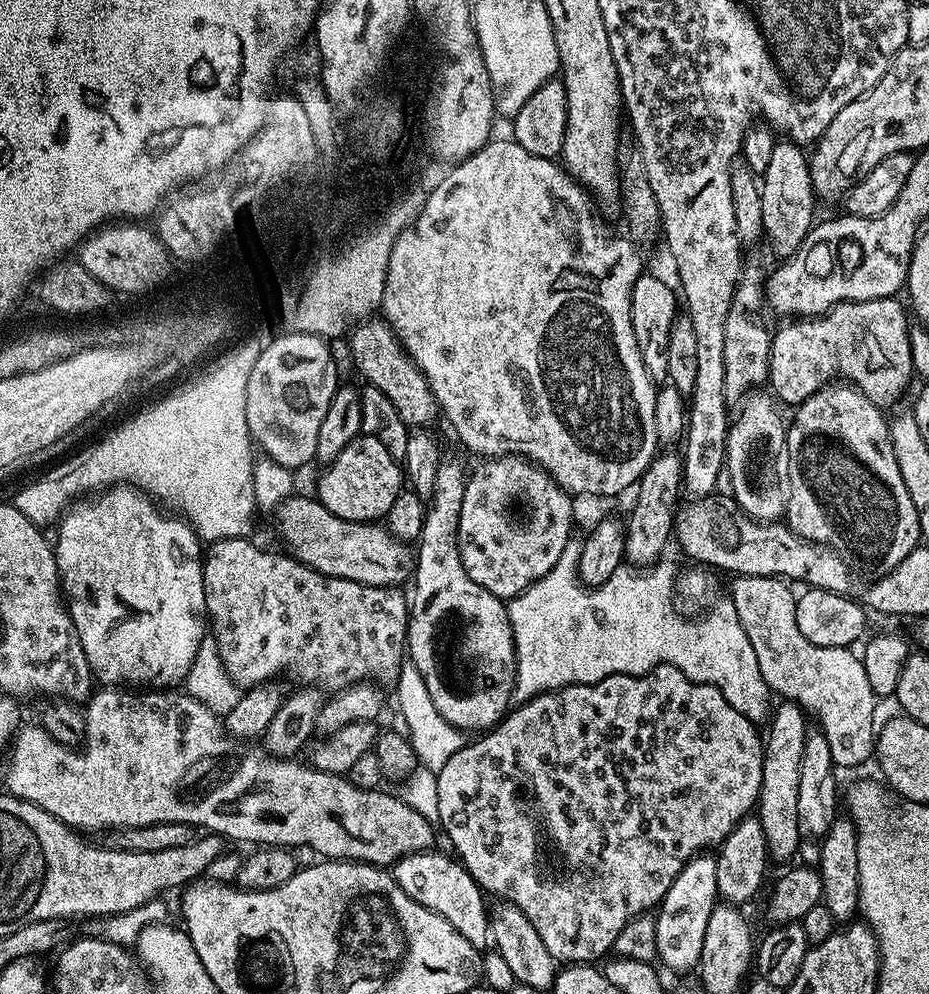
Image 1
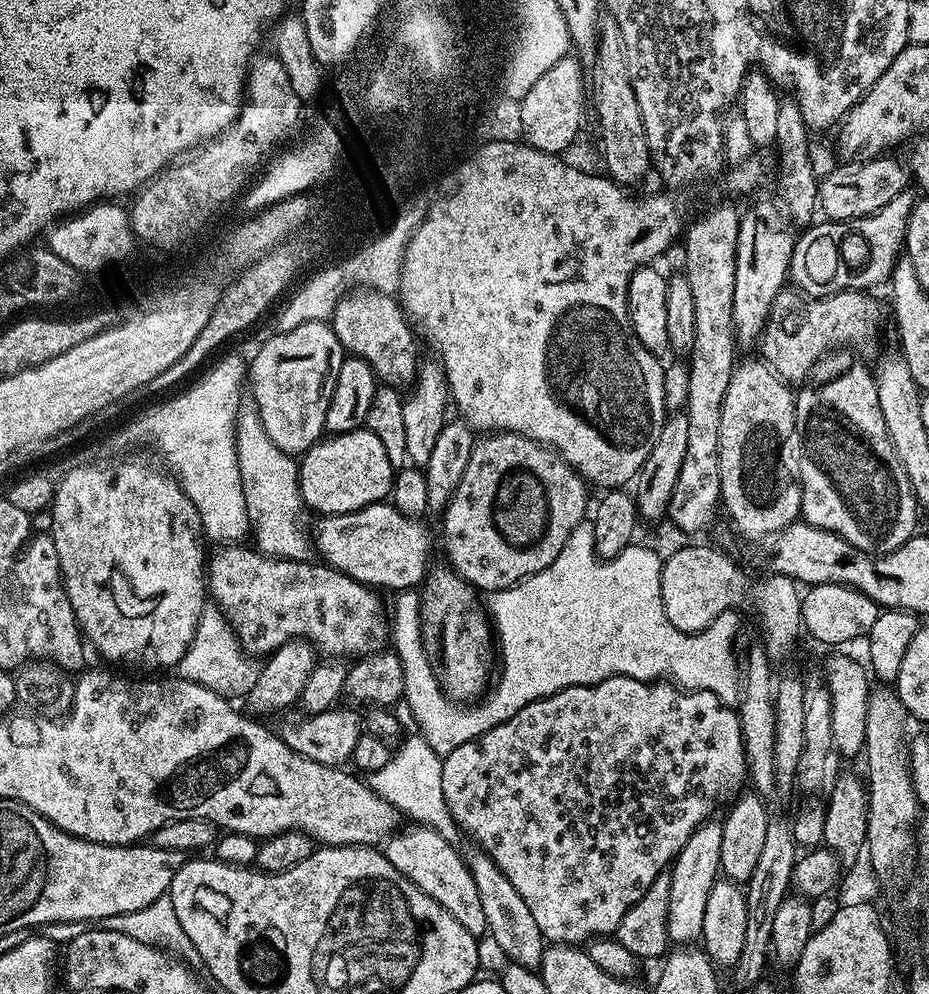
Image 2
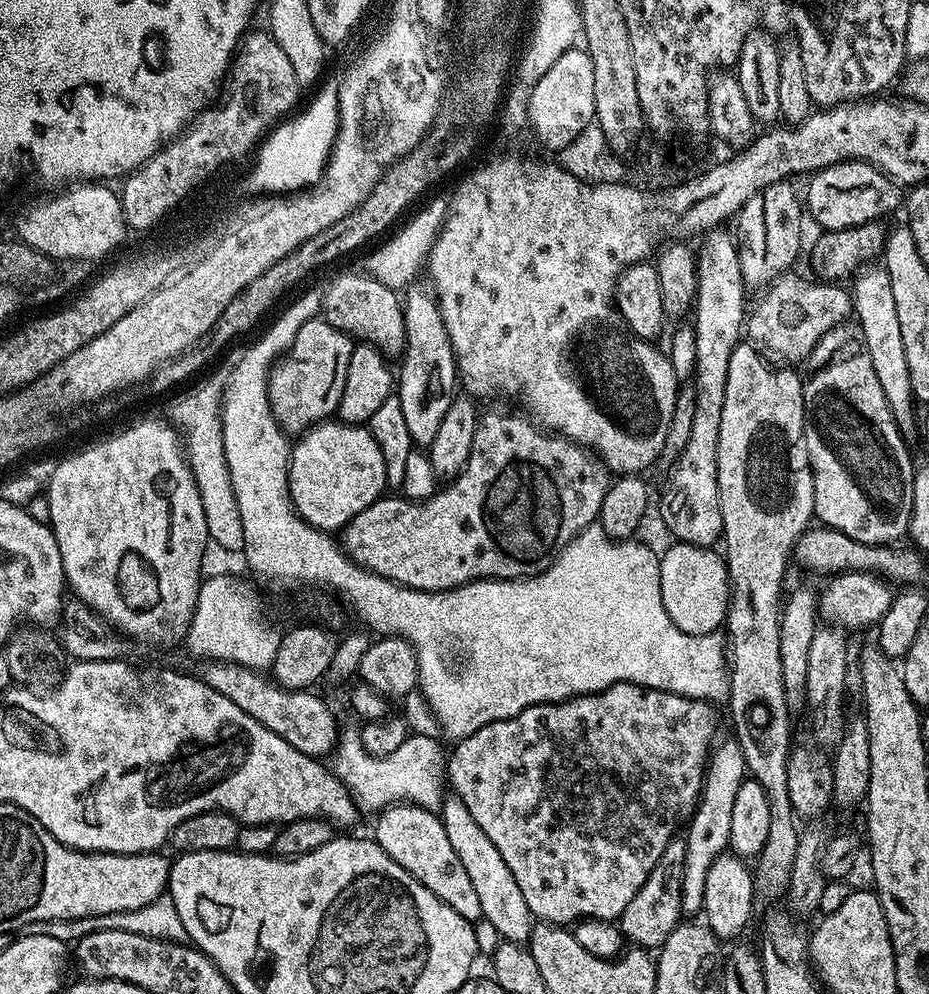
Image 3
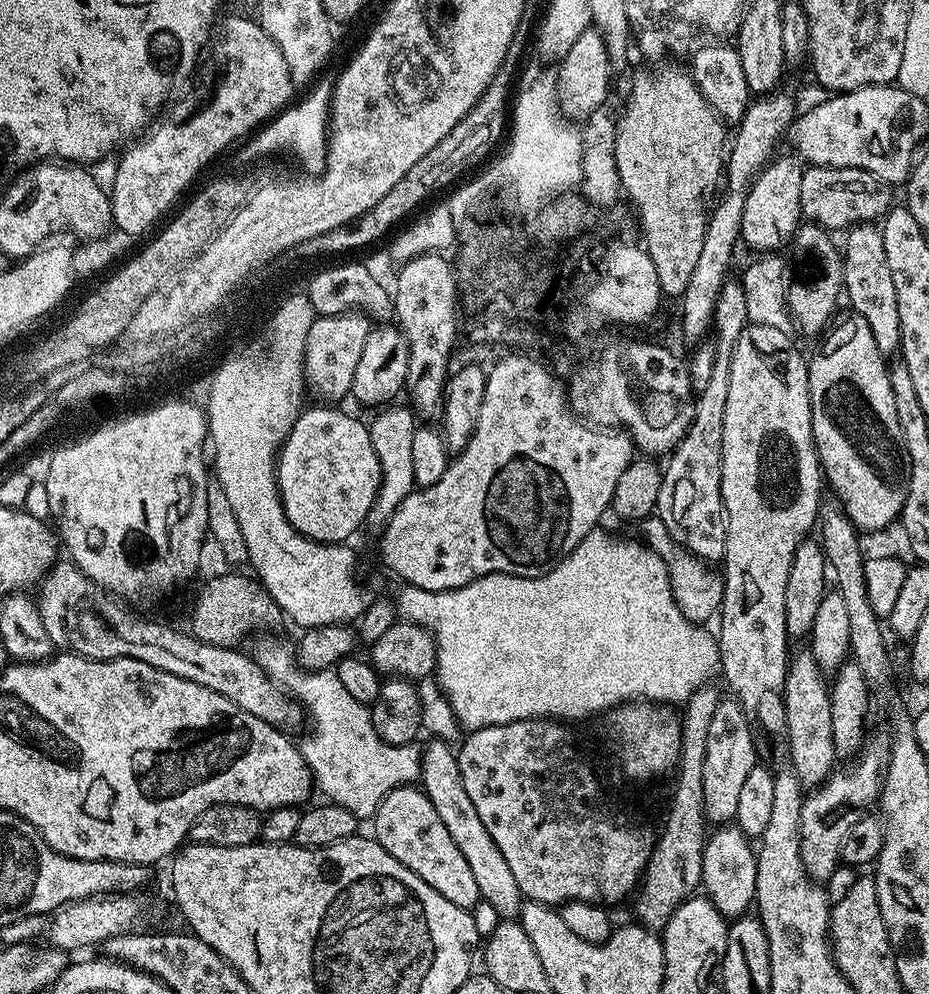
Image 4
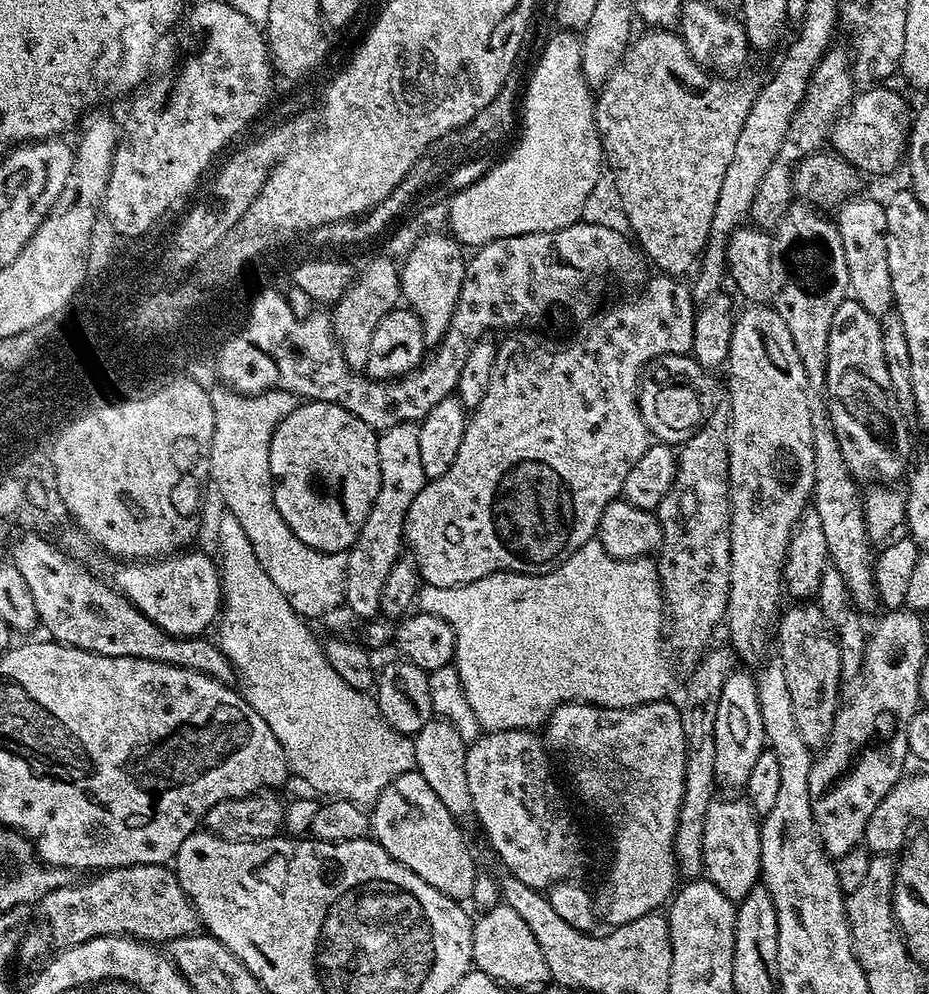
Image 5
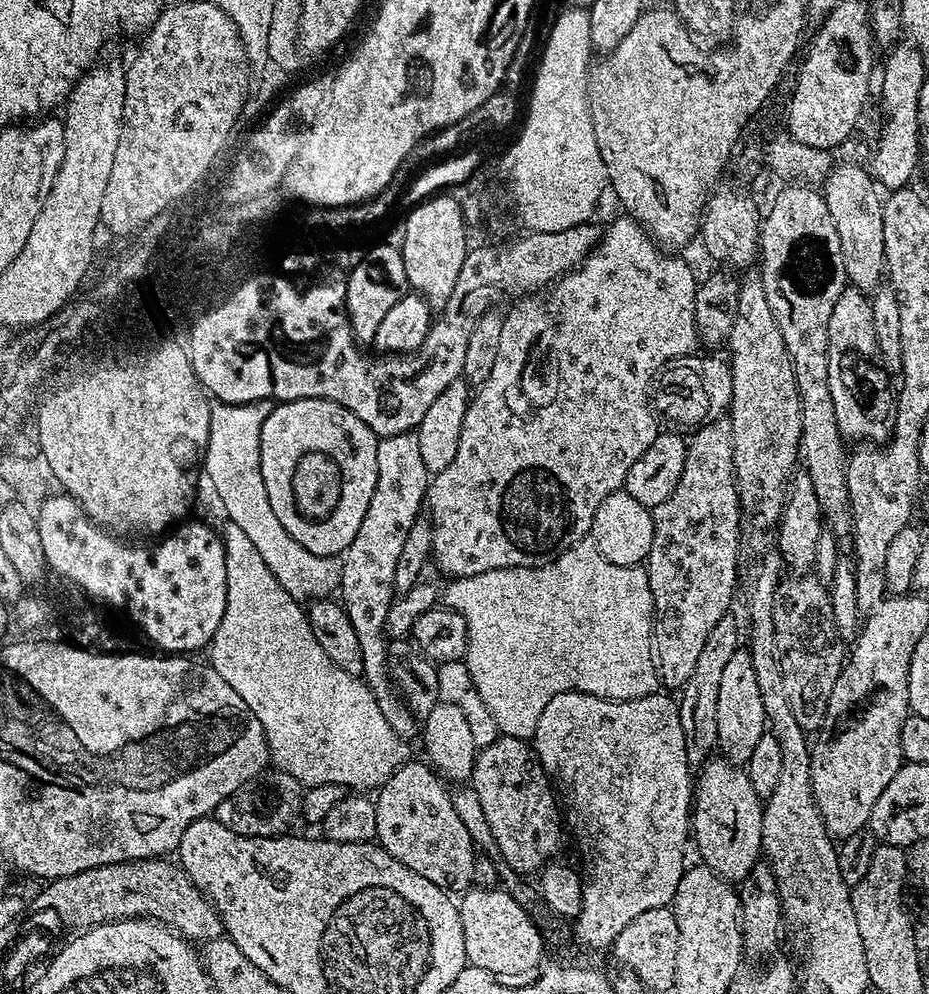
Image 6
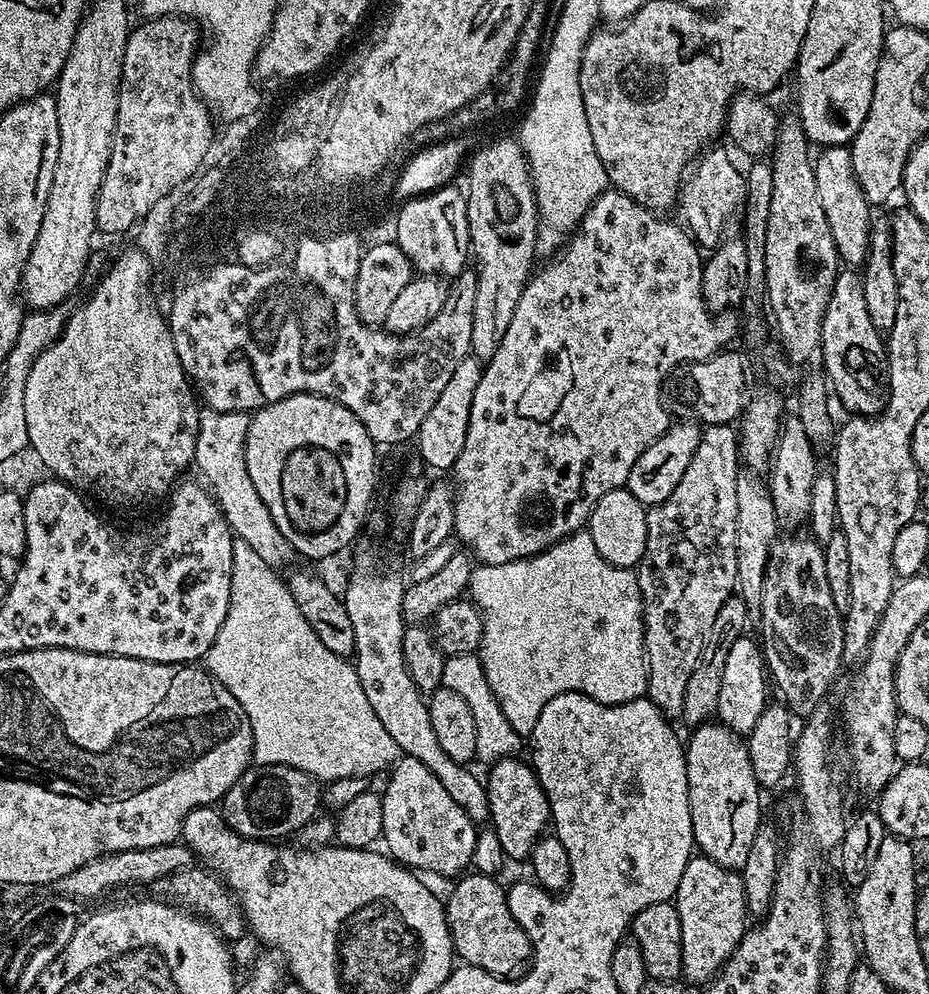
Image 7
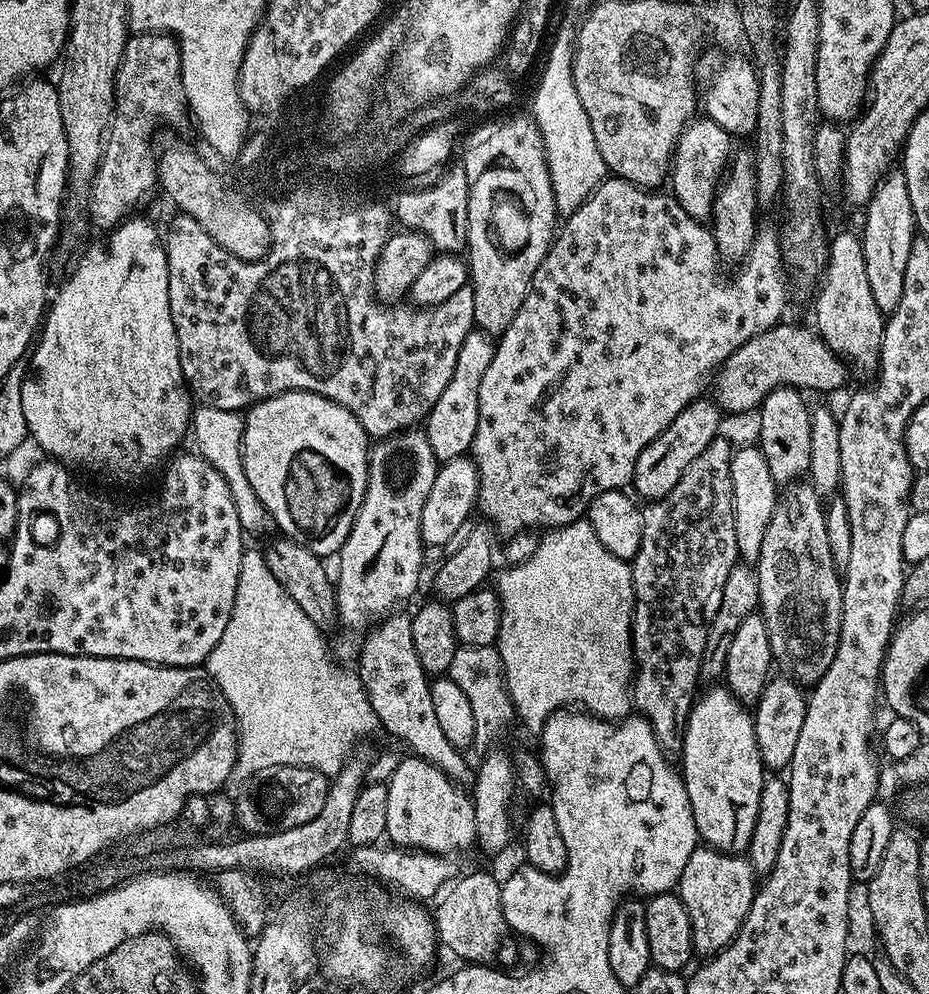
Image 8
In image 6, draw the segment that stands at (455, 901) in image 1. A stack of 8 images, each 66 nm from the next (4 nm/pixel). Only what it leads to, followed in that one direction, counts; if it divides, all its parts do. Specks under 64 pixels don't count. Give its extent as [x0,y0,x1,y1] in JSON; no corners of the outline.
[375,763,478,894]

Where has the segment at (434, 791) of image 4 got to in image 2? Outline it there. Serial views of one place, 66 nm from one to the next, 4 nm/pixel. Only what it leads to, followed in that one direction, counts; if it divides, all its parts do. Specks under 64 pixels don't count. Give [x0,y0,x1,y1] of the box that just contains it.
[462,846,546,970]

